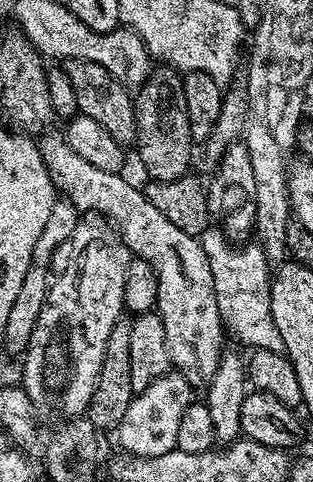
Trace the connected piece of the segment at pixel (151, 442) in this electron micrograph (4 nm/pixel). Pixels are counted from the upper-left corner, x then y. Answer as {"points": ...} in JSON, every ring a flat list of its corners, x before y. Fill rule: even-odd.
{"points":[[170,372,140,391,127,408,123,424,119,424,115,437,121,441,123,449,133,458,155,458,177,449,179,422,183,420,185,409,195,400,194,387,181,374]]}

